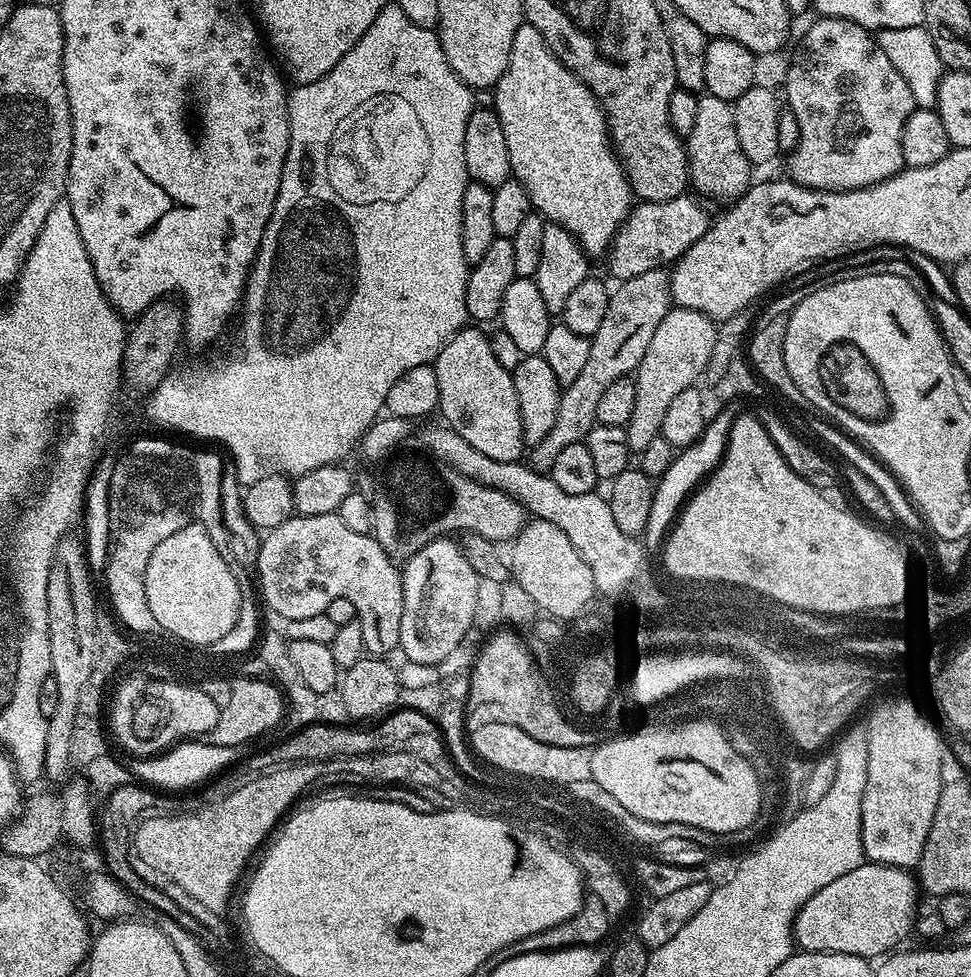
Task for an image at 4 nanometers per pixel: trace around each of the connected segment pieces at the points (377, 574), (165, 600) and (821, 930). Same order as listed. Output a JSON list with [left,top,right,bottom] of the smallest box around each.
[[254,514,404,658],[145,523,240,646],[792,862,920,957]]

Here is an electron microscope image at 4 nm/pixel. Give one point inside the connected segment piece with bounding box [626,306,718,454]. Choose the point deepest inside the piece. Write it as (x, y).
(682, 346)

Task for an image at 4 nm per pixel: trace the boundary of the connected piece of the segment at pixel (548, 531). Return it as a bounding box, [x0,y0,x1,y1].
[510,519,597,622]

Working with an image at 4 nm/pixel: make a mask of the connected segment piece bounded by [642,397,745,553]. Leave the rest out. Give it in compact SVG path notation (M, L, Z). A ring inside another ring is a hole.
M735 397L723 405L721 411L715 415L705 425L703 434L693 443L696 452L691 448L681 449L672 459L671 466L666 470L666 474L659 477L655 485L655 496L653 505L650 508L650 517L642 537L643 549L648 553L661 547L669 528L683 504L687 501L689 494L698 486L695 480L692 480L692 472L700 472L702 477L706 478L723 459L725 446L728 444L730 426L745 411L744 403L739 397ZM684 456L688 456L688 468L684 468Z

